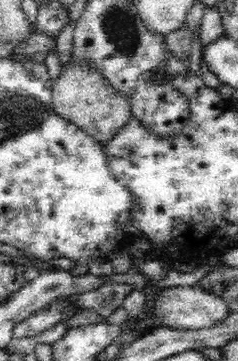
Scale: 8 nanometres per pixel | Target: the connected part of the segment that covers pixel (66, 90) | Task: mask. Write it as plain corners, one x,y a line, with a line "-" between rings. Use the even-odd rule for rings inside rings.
71,59
61,65
60,76
52,81
52,104
61,117
102,144
116,137
133,115
125,97
99,72
88,64
73,64

